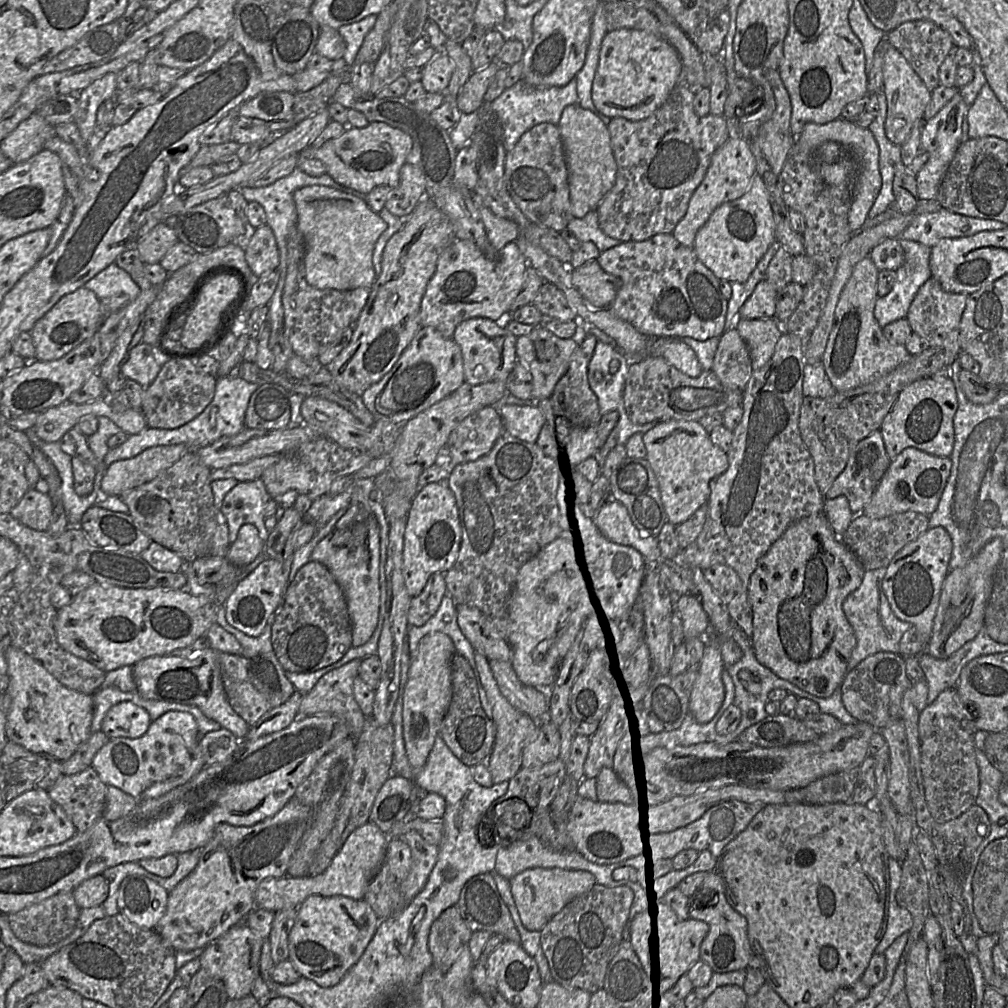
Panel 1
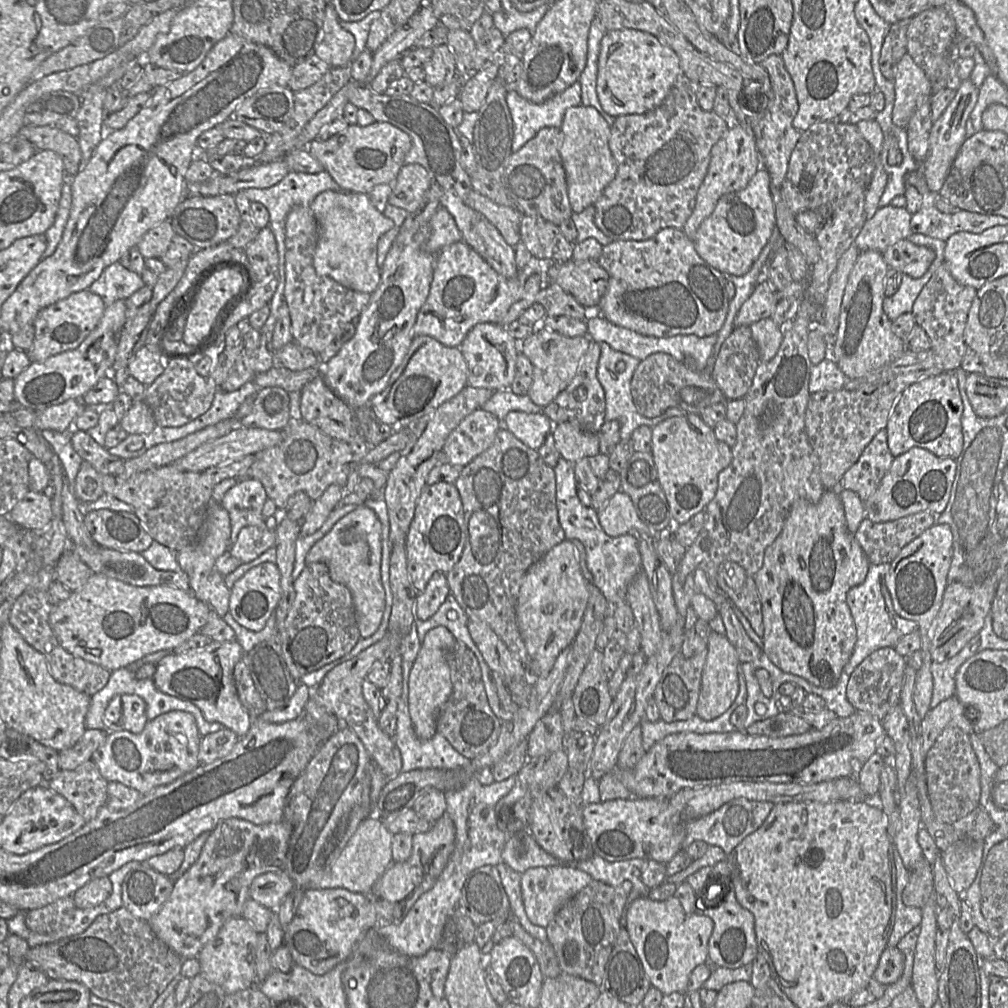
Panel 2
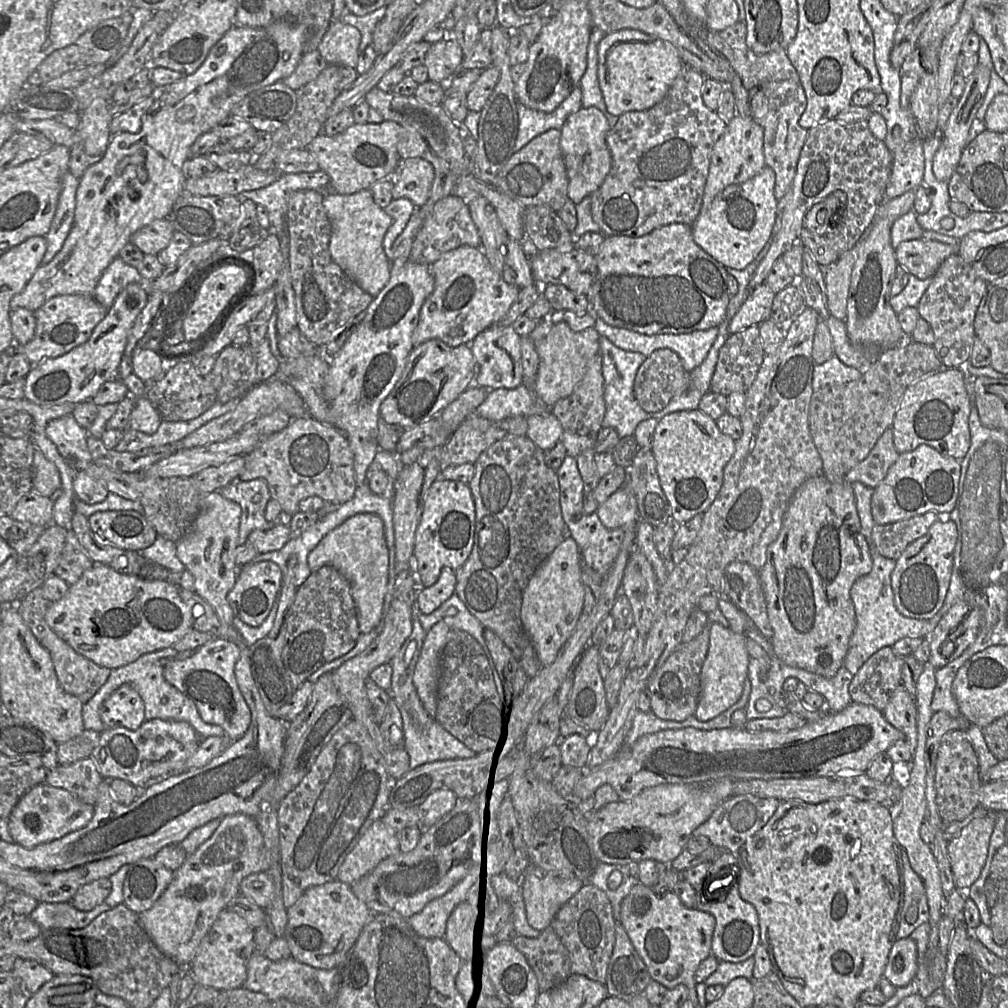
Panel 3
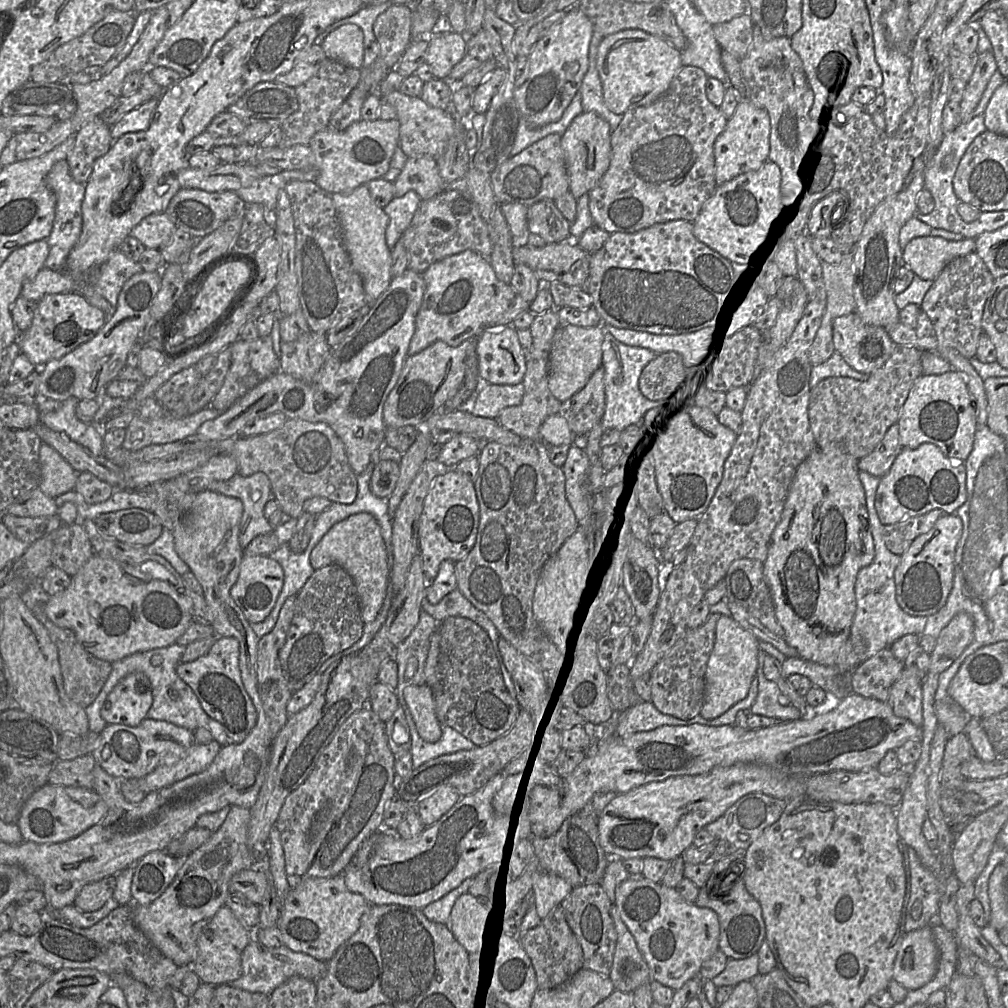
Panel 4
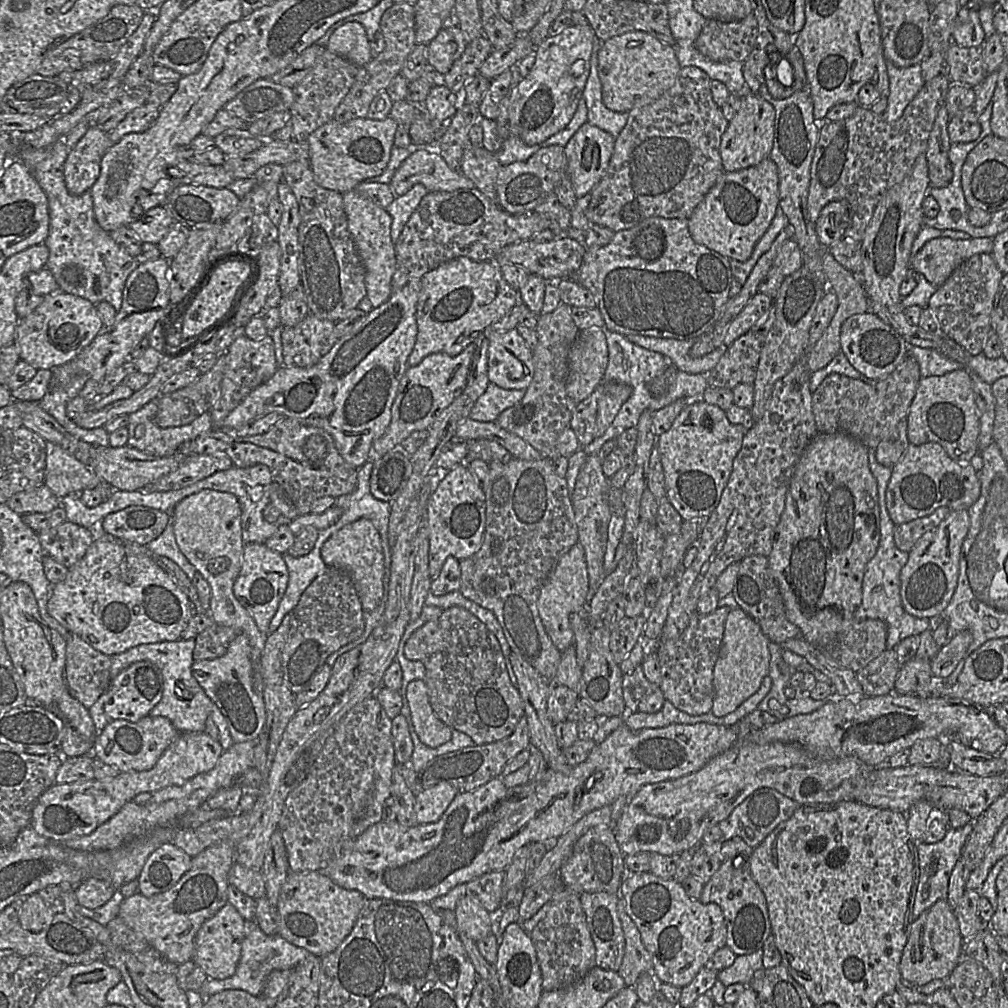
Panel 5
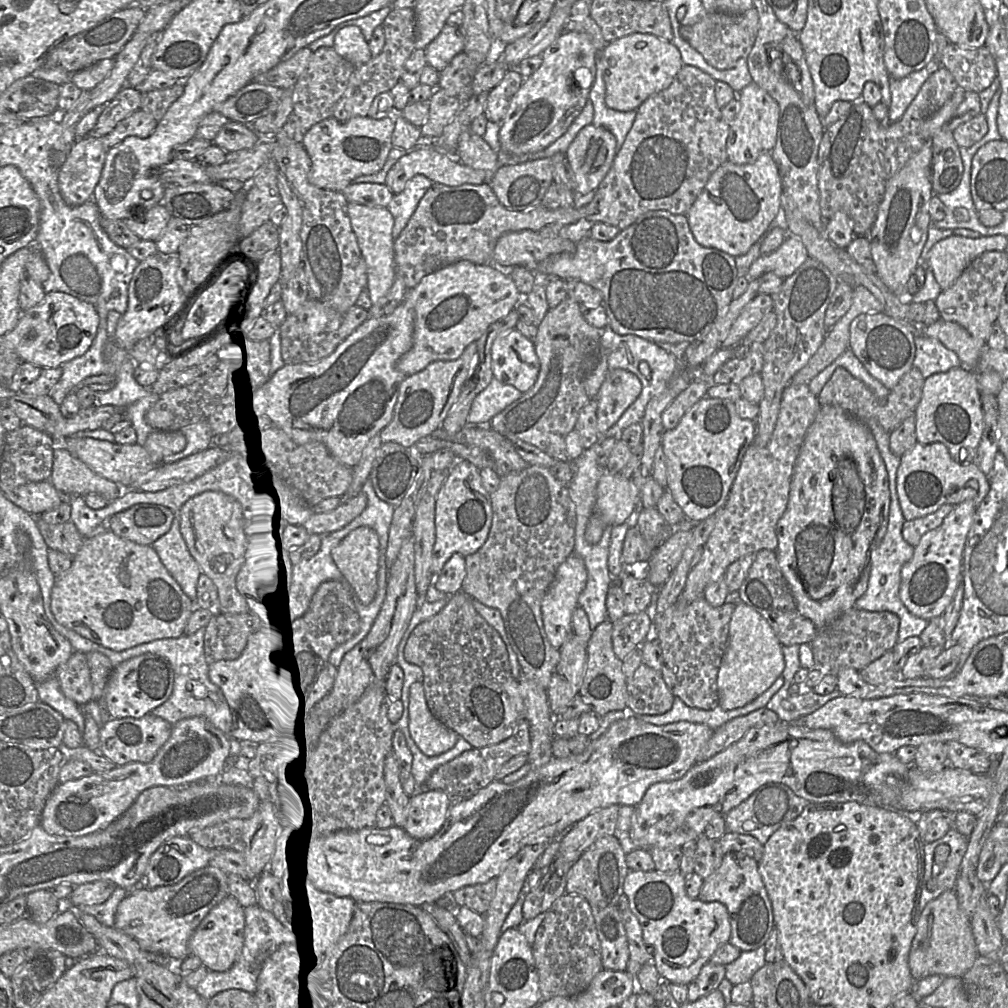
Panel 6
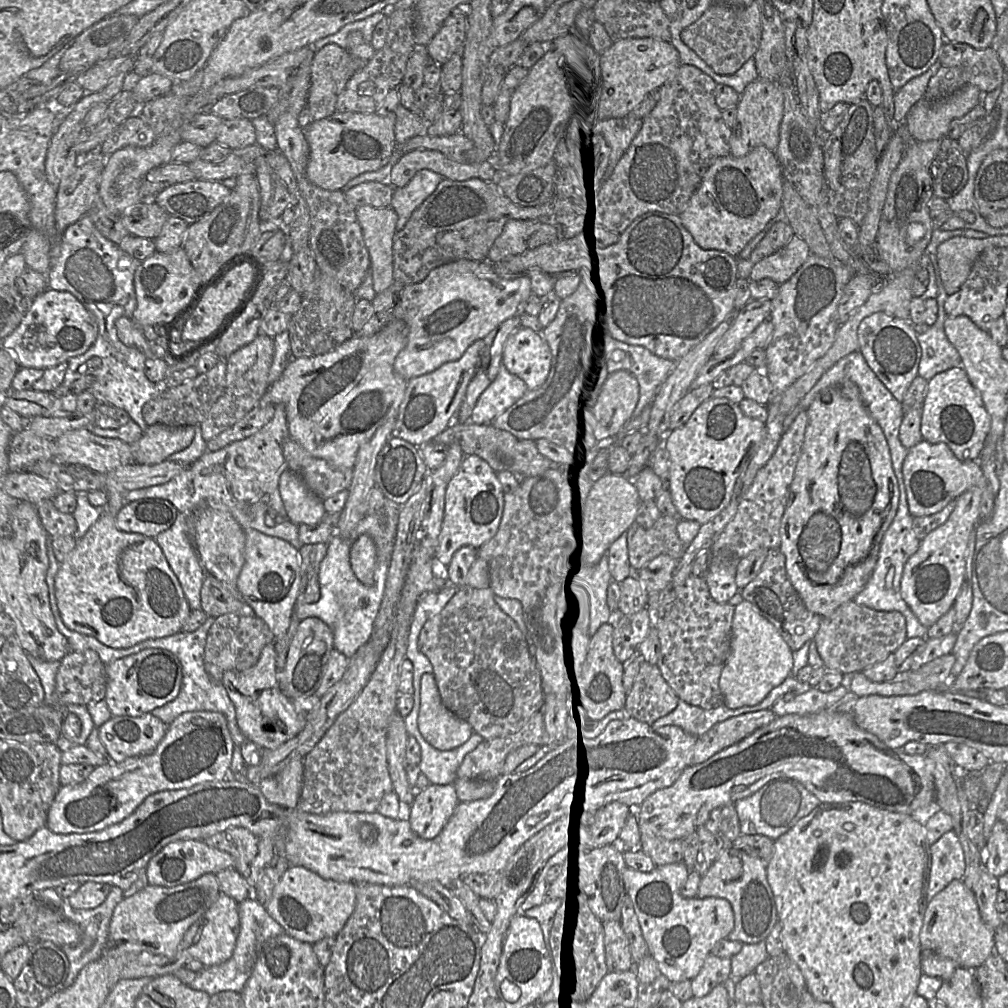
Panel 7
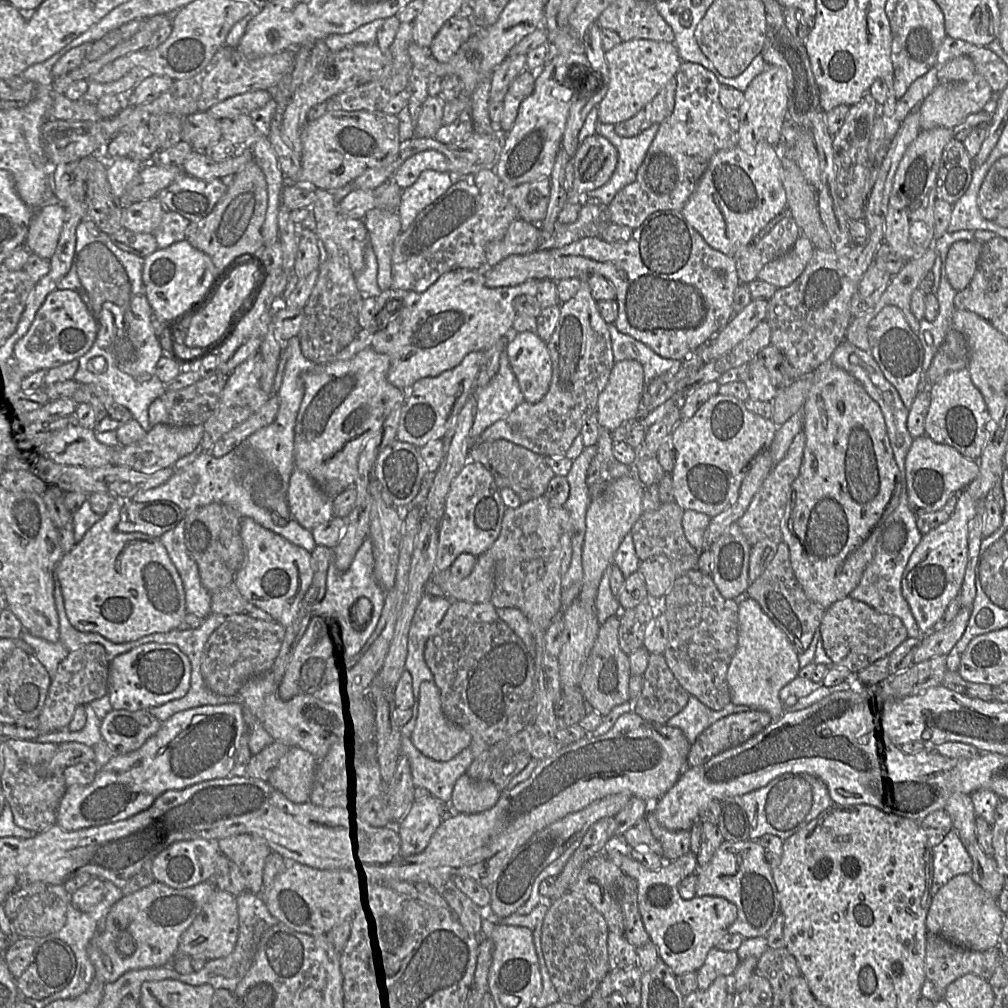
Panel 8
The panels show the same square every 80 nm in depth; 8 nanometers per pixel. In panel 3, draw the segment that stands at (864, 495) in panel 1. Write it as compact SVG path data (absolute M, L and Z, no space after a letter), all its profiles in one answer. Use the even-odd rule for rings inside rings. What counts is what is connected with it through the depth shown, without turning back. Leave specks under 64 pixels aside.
M887 428L864 460L850 469L844 480L850 484L861 482L874 489L885 478L899 456L893 443L893 431Z

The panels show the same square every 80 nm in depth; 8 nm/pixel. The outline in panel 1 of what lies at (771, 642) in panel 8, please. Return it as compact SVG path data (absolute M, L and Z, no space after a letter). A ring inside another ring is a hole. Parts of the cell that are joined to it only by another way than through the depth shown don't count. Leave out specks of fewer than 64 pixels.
M717 639L709 640L699 663L699 674L690 697L690 713L699 723L708 723L717 714L725 699L722 672L725 664Z

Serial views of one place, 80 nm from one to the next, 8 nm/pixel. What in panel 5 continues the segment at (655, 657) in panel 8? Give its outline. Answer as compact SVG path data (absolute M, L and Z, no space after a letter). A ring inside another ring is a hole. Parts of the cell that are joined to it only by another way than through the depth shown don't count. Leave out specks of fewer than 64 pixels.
M642 664L623 675L622 693L626 712L657 712L666 701L658 684L645 676Z

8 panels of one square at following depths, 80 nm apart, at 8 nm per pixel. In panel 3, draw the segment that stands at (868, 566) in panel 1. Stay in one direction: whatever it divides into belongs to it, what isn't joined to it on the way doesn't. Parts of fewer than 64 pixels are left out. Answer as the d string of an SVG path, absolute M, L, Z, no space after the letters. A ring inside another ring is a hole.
M928 511L890 524L875 524L871 541L881 556L897 560L908 545L924 536L937 520L938 514Z

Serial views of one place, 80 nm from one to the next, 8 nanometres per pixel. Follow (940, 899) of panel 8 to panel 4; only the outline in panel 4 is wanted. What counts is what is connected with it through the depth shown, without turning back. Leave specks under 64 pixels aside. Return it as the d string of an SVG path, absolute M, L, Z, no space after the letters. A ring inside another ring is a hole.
M931 926L904 934L893 965L893 979L908 990L918 989L935 976L939 951Z

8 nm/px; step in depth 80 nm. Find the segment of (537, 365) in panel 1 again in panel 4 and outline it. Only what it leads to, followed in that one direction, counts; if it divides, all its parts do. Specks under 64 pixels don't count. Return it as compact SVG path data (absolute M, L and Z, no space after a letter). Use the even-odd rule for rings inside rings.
M566 324L560 325L556 330L549 355L548 388L553 396L561 403L581 390L586 385L591 375L601 367L604 331L603 326L585 328Z

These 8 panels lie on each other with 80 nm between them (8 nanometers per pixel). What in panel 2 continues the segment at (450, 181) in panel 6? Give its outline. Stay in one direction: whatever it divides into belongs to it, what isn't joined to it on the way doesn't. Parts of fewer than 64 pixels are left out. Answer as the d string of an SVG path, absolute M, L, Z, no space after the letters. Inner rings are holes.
M416 163L405 164L392 184L388 204L413 213L420 206L430 186L429 174L423 166Z

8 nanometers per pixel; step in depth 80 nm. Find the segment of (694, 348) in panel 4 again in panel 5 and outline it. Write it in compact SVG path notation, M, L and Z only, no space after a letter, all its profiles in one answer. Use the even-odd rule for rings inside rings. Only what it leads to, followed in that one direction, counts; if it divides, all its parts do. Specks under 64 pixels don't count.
M625 335L627 339L647 350L651 350L667 357L679 371L691 374L709 373L718 363L725 347L714 349L701 357L692 357L690 349L695 339L656 338L644 335Z

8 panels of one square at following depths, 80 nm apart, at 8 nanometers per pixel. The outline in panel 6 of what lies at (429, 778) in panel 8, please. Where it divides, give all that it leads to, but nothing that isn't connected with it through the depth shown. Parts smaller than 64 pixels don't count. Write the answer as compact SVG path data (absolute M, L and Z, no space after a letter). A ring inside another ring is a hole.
M403 703L403 714L396 726L404 733L408 747L412 752L413 762L411 772L414 776L414 780L417 784L423 785L434 770L440 765L454 759L462 752L470 749L472 744L463 735L460 735L452 748L433 755L427 754L410 733L408 706L409 703Z

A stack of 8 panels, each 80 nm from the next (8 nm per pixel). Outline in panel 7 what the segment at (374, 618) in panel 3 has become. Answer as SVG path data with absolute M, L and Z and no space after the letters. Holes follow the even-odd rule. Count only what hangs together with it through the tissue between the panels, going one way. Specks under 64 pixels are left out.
M362 534L351 542L350 565L364 585L371 585L374 581L374 569L376 563L376 545L367 534Z

